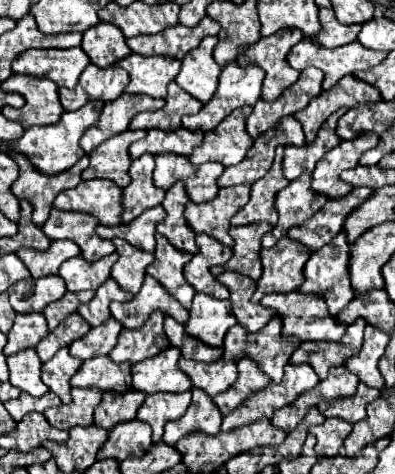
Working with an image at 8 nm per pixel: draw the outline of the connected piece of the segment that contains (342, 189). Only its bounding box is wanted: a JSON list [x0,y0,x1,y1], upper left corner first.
[311,134,379,200]

